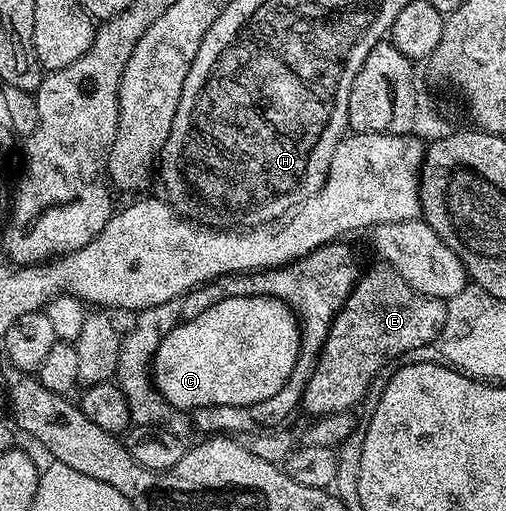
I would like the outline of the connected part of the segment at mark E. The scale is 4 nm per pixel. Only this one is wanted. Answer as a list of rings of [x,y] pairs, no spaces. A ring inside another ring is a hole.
[[[376,263],[373,269],[368,269],[359,274],[359,281],[354,285],[353,290],[350,291],[349,298],[346,299],[345,305],[337,312],[337,317],[333,319],[333,325],[330,327],[329,334],[326,336],[325,346],[322,347],[320,358],[317,366],[314,367],[314,375],[310,378],[310,383],[306,383],[306,391],[304,392],[304,400],[302,402],[303,412],[308,412],[312,419],[324,417],[328,413],[346,412],[353,407],[359,406],[360,401],[368,393],[368,389],[372,386],[372,382],[377,380],[380,368],[389,361],[395,362],[398,355],[402,355],[406,351],[414,351],[418,347],[422,347],[426,343],[430,343],[440,332],[444,326],[444,310],[446,308],[445,302],[439,297],[427,297],[425,293],[415,293],[410,287],[410,283],[406,283],[406,279],[402,279],[402,275],[398,275],[398,271],[394,271],[390,265],[383,263]]]

